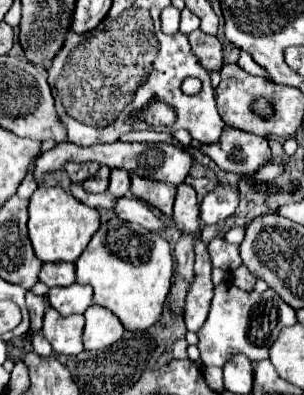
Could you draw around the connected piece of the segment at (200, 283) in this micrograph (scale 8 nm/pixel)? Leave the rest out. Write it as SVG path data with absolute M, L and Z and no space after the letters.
M194 241L194 255L196 255L196 263L194 263L194 273L196 279L190 287L190 293L186 297L186 329L188 331L198 331L204 321L206 321L206 313L210 309L210 301L212 301L212 261L208 255L208 247L204 245L204 241Z

